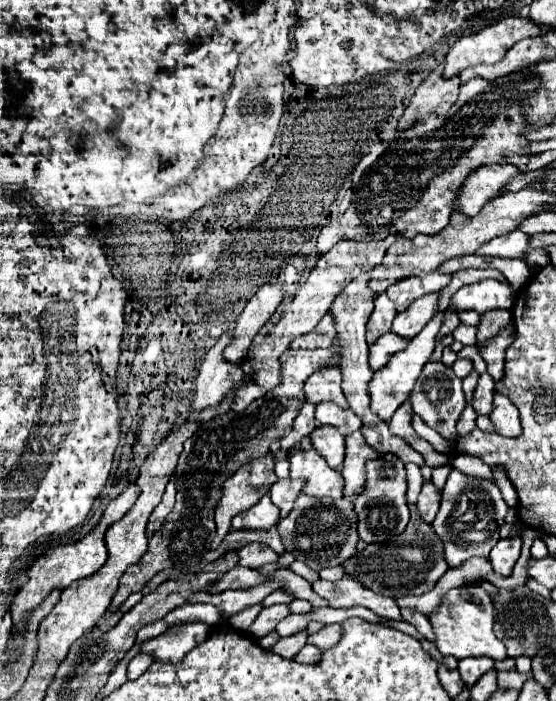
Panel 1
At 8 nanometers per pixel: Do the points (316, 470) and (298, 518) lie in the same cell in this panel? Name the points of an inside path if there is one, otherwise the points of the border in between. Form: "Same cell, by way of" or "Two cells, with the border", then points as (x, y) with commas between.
Two cells, with the border (301, 493), (304, 493), (305, 495), (311, 497), (318, 497), (319, 499), (329, 498), (335, 500), (343, 497)

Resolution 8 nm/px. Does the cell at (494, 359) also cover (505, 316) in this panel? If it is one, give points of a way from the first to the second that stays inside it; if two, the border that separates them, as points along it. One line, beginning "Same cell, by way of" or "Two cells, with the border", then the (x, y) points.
Two cells, with the border (478, 345), (487, 342), (491, 337), (498, 335), (499, 331), (512, 324)

